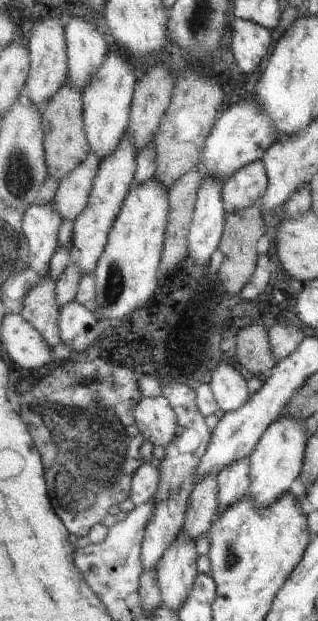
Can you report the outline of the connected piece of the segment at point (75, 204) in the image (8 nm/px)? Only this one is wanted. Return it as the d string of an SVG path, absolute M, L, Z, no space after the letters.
M90 152L83 164L59 181L55 202L64 219L75 222L78 214L87 208L101 161L97 153Z

